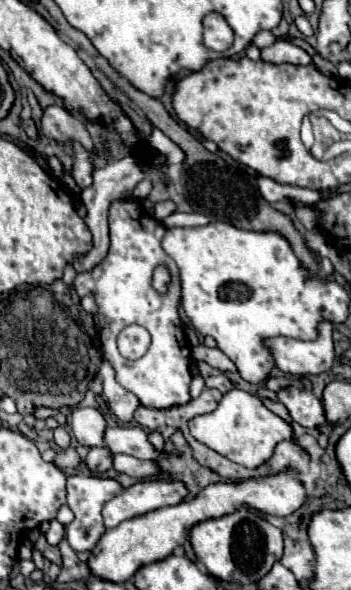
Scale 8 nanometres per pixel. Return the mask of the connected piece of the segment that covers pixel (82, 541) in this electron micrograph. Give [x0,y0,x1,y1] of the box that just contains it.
[65,474,123,552]

